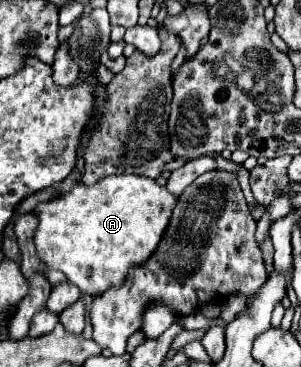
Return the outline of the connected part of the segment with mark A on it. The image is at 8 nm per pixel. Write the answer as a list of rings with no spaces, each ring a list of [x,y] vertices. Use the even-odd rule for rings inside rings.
[[[122,174],[122,176],[108,176],[92,186],[84,186],[78,182],[76,188],[68,192],[68,196],[48,200],[36,206],[36,214],[40,220],[34,234],[38,258],[44,266],[64,272],[66,278],[72,284],[76,284],[82,294],[98,296],[108,288],[122,286],[132,266],[142,266],[144,262],[148,262],[148,258],[154,254],[158,242],[164,236],[174,206],[176,198],[152,178]]]

